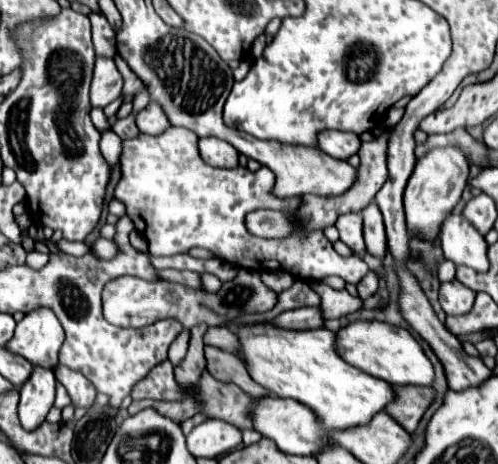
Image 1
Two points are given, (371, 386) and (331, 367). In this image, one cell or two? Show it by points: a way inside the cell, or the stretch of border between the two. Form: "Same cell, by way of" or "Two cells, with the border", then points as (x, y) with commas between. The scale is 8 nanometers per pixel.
Same cell, by way of (359, 382)

